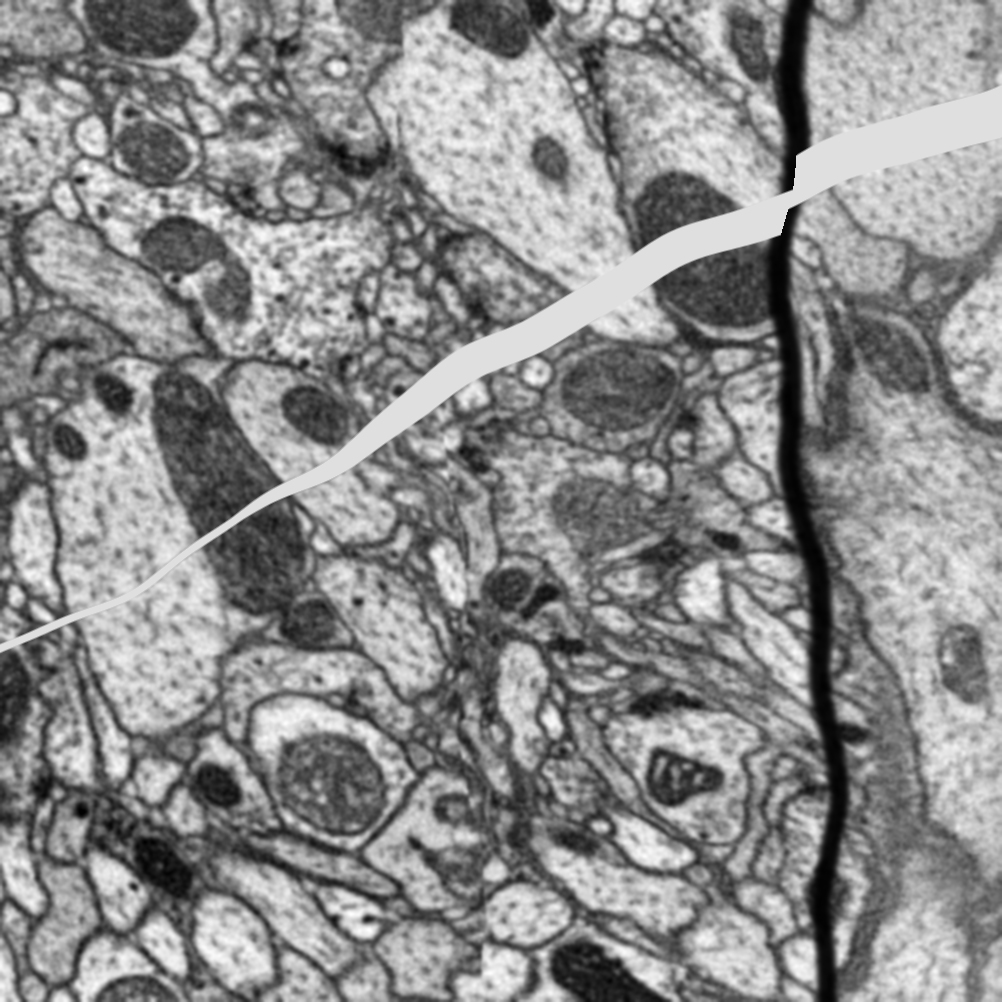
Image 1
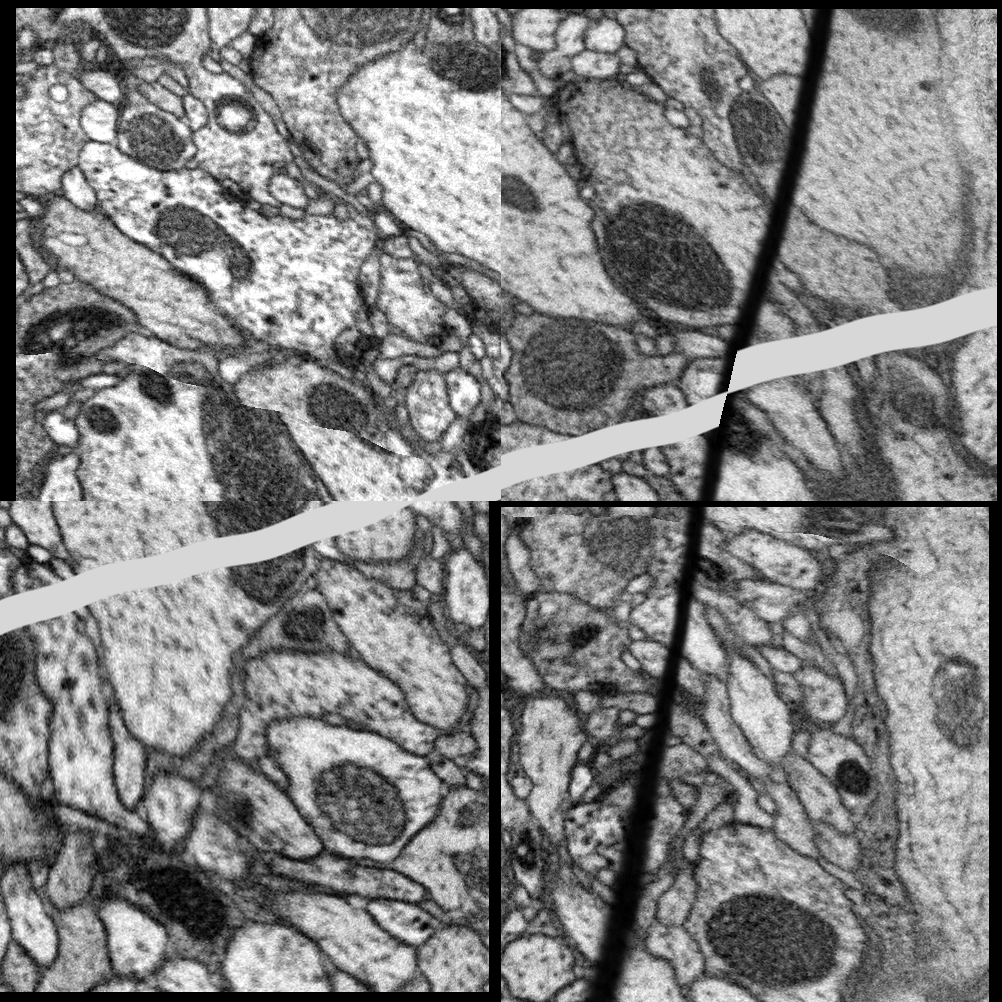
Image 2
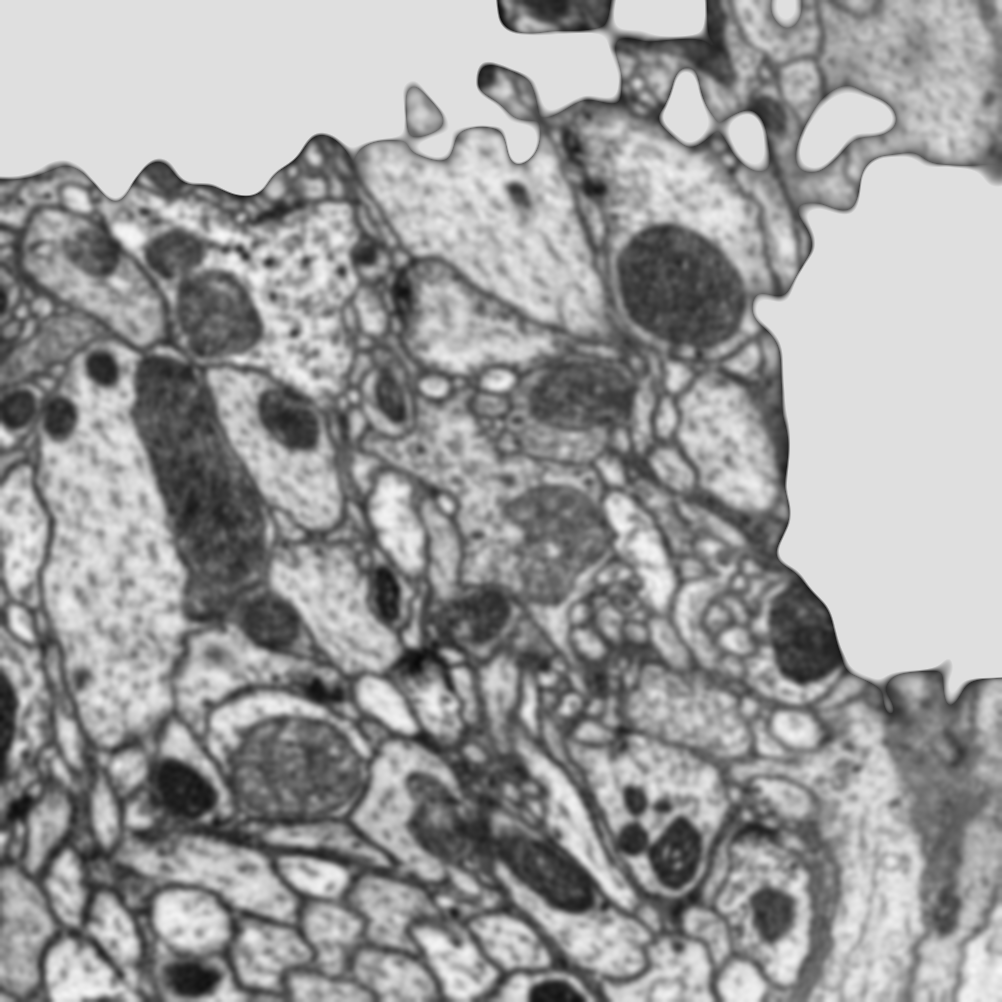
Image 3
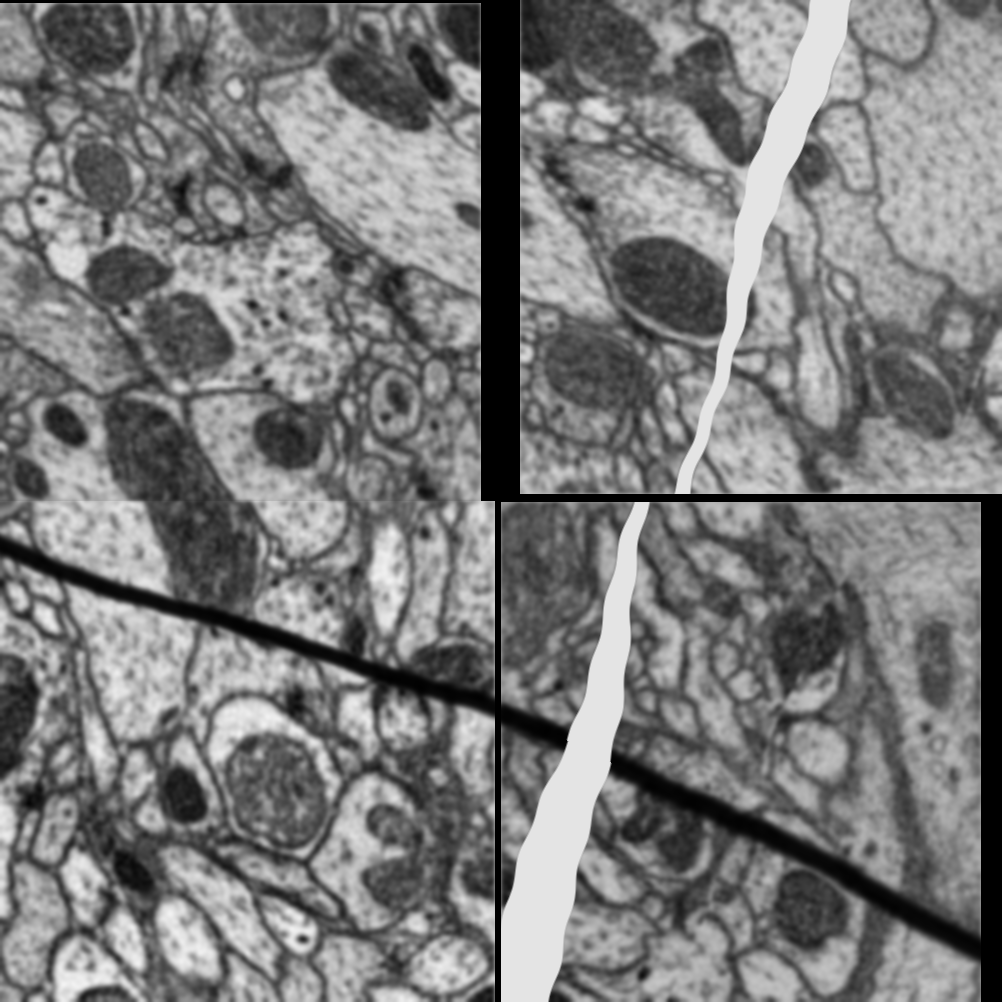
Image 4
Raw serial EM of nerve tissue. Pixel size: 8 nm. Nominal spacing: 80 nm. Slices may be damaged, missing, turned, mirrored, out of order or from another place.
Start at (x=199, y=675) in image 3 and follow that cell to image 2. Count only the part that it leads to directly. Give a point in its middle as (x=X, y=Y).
(x=304, y=684)

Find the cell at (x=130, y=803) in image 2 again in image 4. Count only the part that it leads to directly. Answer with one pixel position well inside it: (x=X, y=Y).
(x=106, y=767)

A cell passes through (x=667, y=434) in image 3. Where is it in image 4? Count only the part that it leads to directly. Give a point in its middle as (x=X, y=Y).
(x=666, y=402)

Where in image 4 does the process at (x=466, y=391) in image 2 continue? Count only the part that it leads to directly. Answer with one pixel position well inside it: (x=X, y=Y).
(x=437, y=381)

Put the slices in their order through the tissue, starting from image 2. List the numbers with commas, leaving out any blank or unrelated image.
2, 1, 4, 3

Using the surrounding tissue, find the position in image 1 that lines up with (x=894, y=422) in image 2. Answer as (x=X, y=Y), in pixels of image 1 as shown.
(x=882, y=386)

